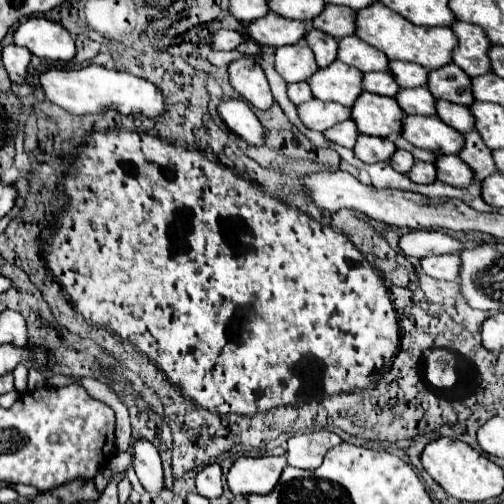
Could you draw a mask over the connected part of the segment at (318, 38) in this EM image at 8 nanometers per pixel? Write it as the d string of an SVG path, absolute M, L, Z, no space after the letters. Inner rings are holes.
M307 29L303 41L309 45L309 49L315 55L317 65L329 65L331 61L335 61L335 49L337 49L337 41L331 35L325 35L319 29Z

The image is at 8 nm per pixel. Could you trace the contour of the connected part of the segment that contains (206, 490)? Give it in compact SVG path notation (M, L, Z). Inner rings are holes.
M217 463L203 467L195 475L195 487L197 493L207 499L217 499L223 493L223 479L221 479L221 467Z

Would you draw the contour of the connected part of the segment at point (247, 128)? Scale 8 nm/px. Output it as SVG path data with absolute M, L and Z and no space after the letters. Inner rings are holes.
M227 99L219 105L219 115L223 123L239 135L247 145L259 147L265 143L265 127L259 123L251 107L241 99Z

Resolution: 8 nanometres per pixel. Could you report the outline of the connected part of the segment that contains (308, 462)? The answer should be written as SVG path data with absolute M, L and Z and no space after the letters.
M311 431L303 435L293 435L287 441L287 463L299 469L317 469L325 453L339 445L341 439L331 431Z

